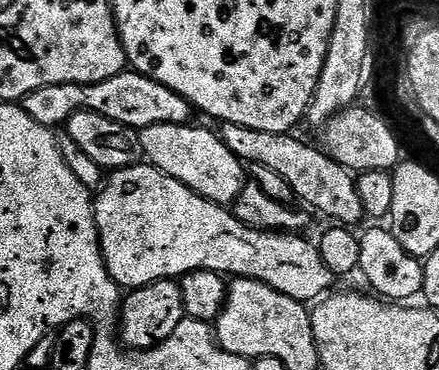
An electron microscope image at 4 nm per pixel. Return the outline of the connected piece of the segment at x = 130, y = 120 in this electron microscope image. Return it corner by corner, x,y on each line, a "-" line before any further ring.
135,72
110,76
110,80
92,82
88,86
71,82
38,88
24,97
22,105
30,117
38,120
38,124
49,128
63,127
78,110
101,114
137,132
158,124
182,126
191,123
192,114
194,115
192,105
182,96
178,96
178,92
166,88
166,84
158,84
158,80

